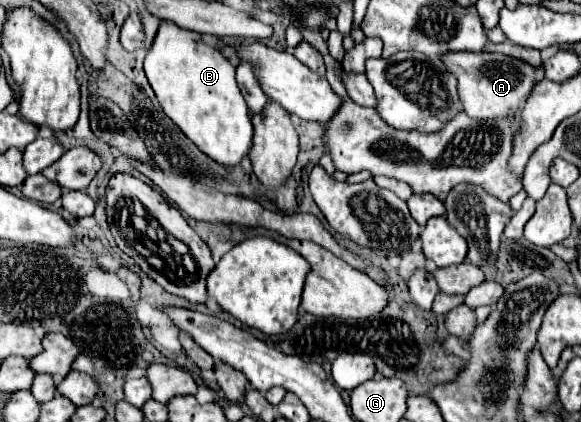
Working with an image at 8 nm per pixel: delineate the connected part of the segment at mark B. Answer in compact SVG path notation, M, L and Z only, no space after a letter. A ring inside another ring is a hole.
M160 21L152 47L144 57L146 77L164 113L214 161L234 167L250 151L252 121L246 101L236 85L236 67L220 49L208 45L200 33Z

